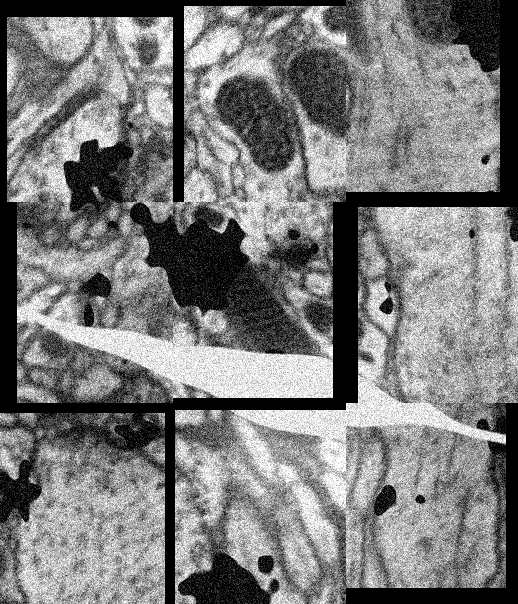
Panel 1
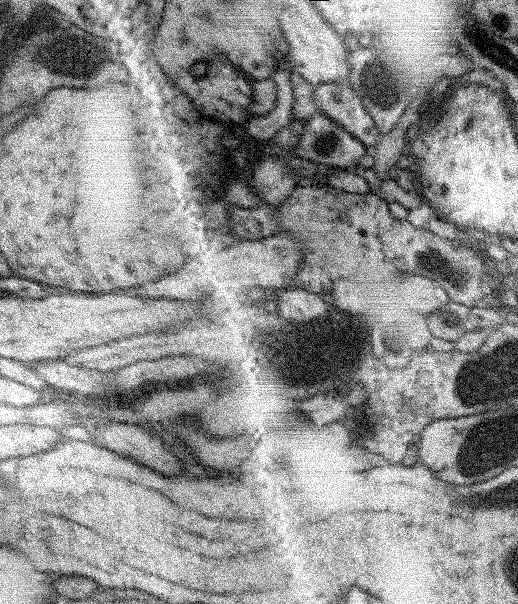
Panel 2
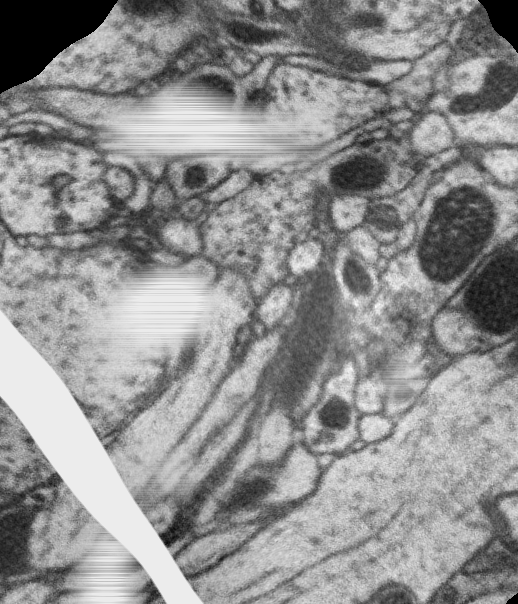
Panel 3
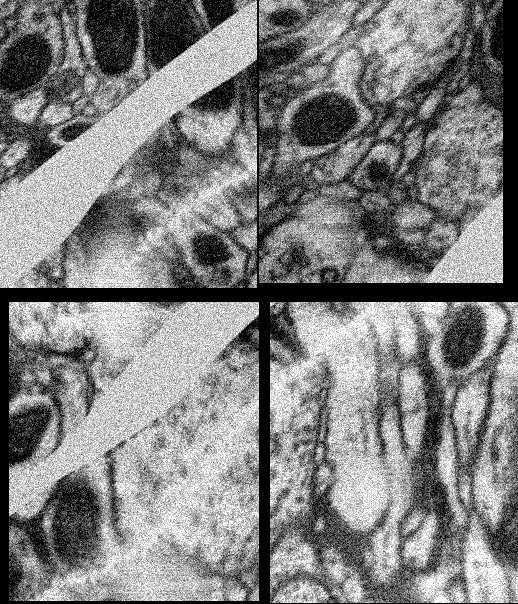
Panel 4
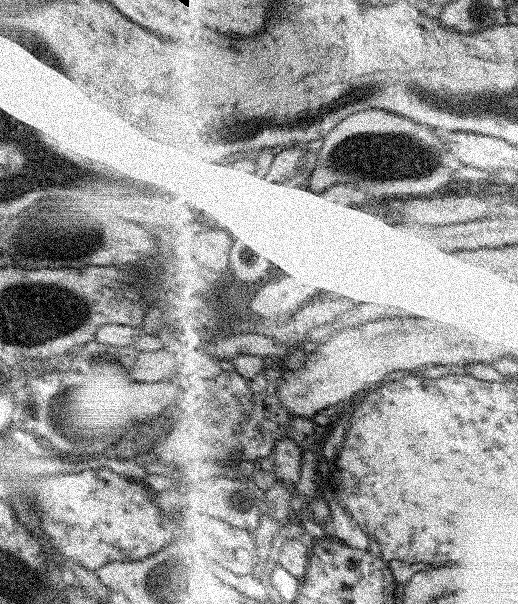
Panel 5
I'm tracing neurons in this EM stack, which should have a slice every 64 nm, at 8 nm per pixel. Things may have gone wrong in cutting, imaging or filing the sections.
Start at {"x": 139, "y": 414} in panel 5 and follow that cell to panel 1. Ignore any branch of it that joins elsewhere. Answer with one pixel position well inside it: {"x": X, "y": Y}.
{"x": 200, "y": 189}

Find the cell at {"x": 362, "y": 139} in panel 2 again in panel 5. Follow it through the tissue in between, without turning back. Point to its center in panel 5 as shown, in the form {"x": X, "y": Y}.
{"x": 231, "y": 545}

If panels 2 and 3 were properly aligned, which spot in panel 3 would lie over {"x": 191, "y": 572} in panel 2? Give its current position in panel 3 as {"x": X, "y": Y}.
{"x": 358, "y": 562}

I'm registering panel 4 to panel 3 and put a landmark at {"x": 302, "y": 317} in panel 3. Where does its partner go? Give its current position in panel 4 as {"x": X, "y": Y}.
{"x": 82, "y": 232}

